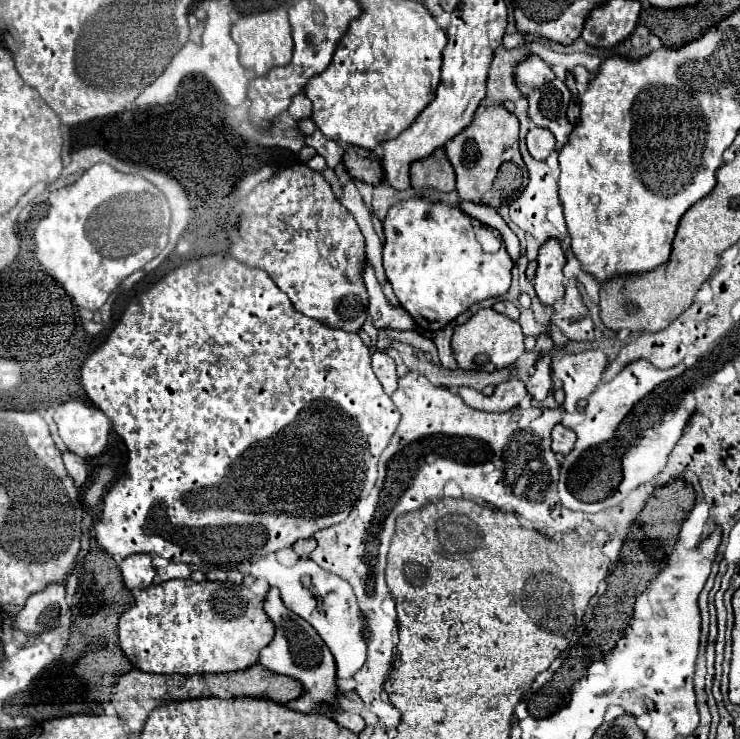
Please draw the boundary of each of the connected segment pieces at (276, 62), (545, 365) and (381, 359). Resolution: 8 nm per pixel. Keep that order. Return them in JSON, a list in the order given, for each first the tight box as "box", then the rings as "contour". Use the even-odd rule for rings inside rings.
[{"box":[231,7,293,75],"contour":[[[283,7],[275,11],[263,11],[253,15],[243,15],[231,29],[231,37],[239,47],[239,61],[245,69],[265,75],[273,67],[285,67],[293,55],[293,39],[287,11]]]},{"box":[525,357,551,401],"contour":[[[551,357],[539,359],[535,373],[525,383],[529,395],[533,399],[537,399],[537,401],[543,401],[549,395],[549,391],[551,391],[551,371],[549,371],[549,363],[551,363]]]},{"box":[373,351,397,395],"contour":[[[377,351],[373,355],[373,371],[377,379],[381,381],[383,389],[387,395],[393,395],[397,389],[397,373],[395,373],[395,363],[385,351]]]}]

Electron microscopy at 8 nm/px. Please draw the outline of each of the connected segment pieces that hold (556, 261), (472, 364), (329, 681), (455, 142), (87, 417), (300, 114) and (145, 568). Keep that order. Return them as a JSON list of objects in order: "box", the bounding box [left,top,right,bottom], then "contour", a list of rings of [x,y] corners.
[{"box":[535,239,565,307],"contour":[[[551,239],[539,249],[537,257],[537,275],[535,275],[535,295],[541,305],[553,307],[559,299],[563,299],[563,267],[565,255],[561,243]]]},{"box":[451,309,523,371],"contour":[[[479,309],[467,323],[457,325],[451,337],[451,349],[461,369],[475,371],[499,371],[511,367],[523,353],[523,333],[517,321],[499,315],[493,309]]]},{"box":[259,589,341,717],"contour":[[[279,589],[269,591],[265,599],[265,611],[273,619],[277,633],[273,641],[261,651],[259,663],[265,669],[297,679],[303,685],[303,695],[297,697],[297,703],[287,703],[285,707],[301,713],[325,713],[333,717],[333,709],[339,709],[341,703],[339,703],[339,689],[335,683],[335,659],[331,657],[331,651],[307,621],[299,619],[299,615],[291,613],[283,605],[279,597]]]},{"box":[445,105,525,207],"contour":[[[503,105],[479,107],[475,111],[473,123],[463,129],[459,137],[453,137],[445,145],[445,153],[453,165],[461,201],[501,207],[503,197],[499,197],[499,189],[495,189],[495,177],[499,177],[499,169],[503,169],[503,165],[525,165],[519,151],[519,119]]]},{"box":[55,401,111,459],"contour":[[[67,401],[57,407],[55,423],[67,449],[81,459],[99,455],[109,441],[111,421],[93,405]]]},{"box":[289,93,311,119],"contour":[[[299,93],[299,95],[295,95],[293,99],[291,99],[291,105],[289,105],[289,115],[293,117],[293,119],[305,119],[305,117],[311,117],[311,101],[303,95],[303,93]]]},{"box":[119,555,155,589],"contour":[[[129,555],[119,565],[123,581],[129,589],[145,589],[153,583],[155,569],[151,565],[149,555]]]}]

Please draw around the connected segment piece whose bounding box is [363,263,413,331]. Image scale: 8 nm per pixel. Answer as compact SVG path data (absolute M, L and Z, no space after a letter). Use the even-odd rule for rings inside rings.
M367 263L367 269L363 271L363 279L365 279L365 285L367 285L367 293L369 293L369 313L373 317L373 325L379 331L389 331L389 329L405 331L405 329L413 329L411 315L403 307L391 305L387 301L379 281L375 279L373 267L369 263Z

